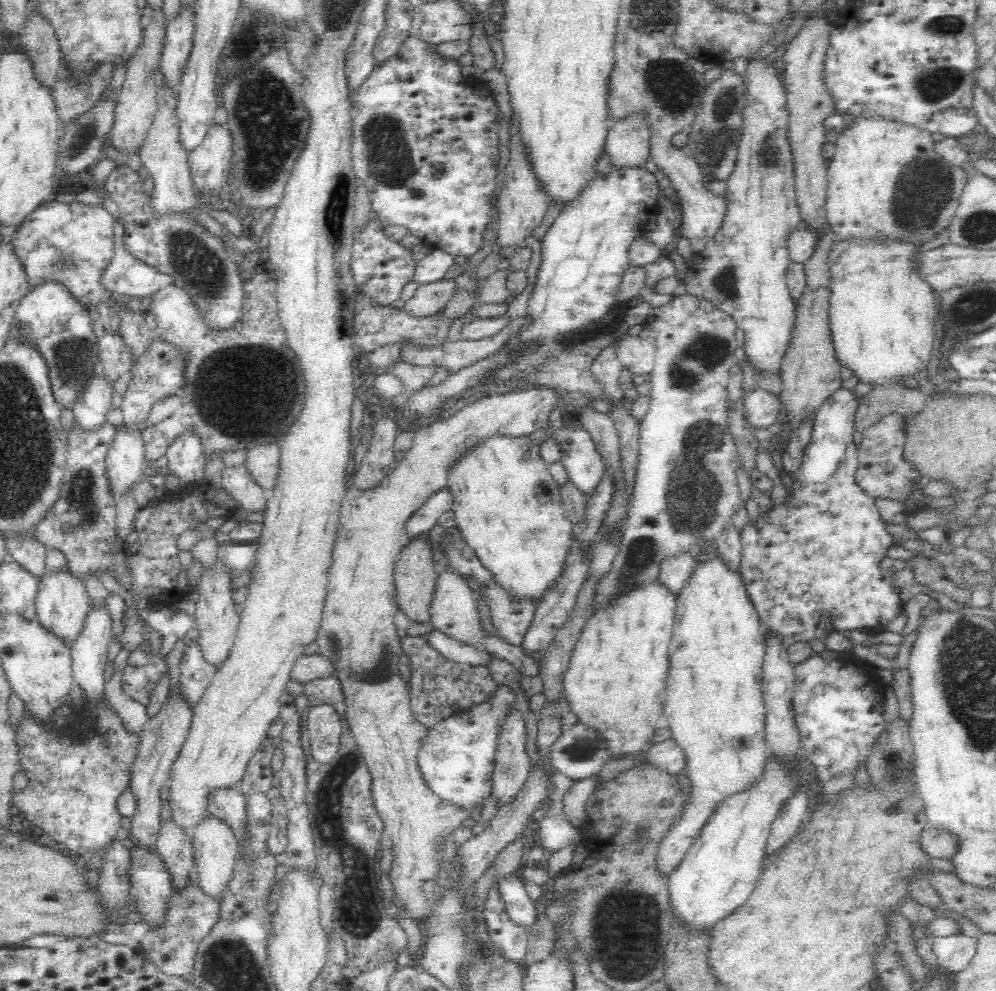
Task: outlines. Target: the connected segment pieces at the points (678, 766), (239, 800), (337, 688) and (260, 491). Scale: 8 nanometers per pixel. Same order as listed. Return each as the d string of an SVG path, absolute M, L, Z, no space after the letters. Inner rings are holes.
M671 738L650 744L646 753L645 762L650 762L656 768L675 776L686 773L686 755Z
M237 786L212 789L206 797L206 809L213 816L222 817L228 825L232 826L238 842L241 842L246 802Z
M329 677L326 679L312 680L303 683L303 692L308 697L306 711L318 705L333 706L338 714L342 716L342 720L346 720L346 703L344 698L344 691L340 681L336 677Z
M245 464L225 466L222 470L221 484L234 499L238 499L242 508L246 511L263 514L268 493L252 477L250 469Z

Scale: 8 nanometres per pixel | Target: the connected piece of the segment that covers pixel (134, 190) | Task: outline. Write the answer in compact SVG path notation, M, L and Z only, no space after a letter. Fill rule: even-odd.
M117 165L106 180L111 200L118 205L118 212L124 220L125 249L184 289L206 329L231 330L242 316L245 278L227 253L226 243L214 231L206 230L206 225L186 209L167 213L154 209L153 196L142 190L143 183L140 173L128 165Z

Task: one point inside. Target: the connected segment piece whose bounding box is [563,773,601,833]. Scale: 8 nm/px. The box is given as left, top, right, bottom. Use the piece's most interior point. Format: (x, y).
(575, 801)

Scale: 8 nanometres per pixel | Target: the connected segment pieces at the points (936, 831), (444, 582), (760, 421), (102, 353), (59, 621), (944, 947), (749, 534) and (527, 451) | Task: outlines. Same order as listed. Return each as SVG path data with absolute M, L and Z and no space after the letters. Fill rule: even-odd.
M927 827L922 832L920 845L926 853L934 858L944 858L950 861L962 846L962 837L946 828Z
M441 573L437 576L435 592L430 607L430 623L434 630L446 633L464 643L475 644L475 638L482 629L478 617L476 599L473 590L470 589L466 580L450 573Z
M762 387L742 391L741 402L745 408L745 417L752 428L771 428L777 426L781 410L779 397Z
M106 327L98 334L96 340L99 350L100 364L110 383L114 384L120 377L128 374L133 365L134 353L126 345L119 330Z
M66 564L52 572L44 571L37 576L38 593L35 601L36 616L44 627L54 631L60 639L71 644L80 632L91 603L84 580L79 578Z
M962 932L950 936L932 936L928 939L939 966L945 971L961 971L974 956L975 938Z
M848 384L824 399L815 414L811 439L803 448L801 463L791 474L792 484L785 488L784 502L772 503L766 512L760 512L756 522L748 521L739 532L742 581L769 640L777 638L784 650L796 642L824 642L834 632L843 635L858 628L886 626L900 616L902 602L893 592L892 572L880 568L880 562L888 557L893 538L881 519L876 498L866 493L855 477L858 447L852 434L860 402L856 390Z
M494 433L478 439L445 472L445 488L453 496L451 510L468 546L513 598L531 598L537 604L546 586L562 572L572 542L573 523L562 506L559 486L548 471L549 465L540 453L540 445L530 438Z

